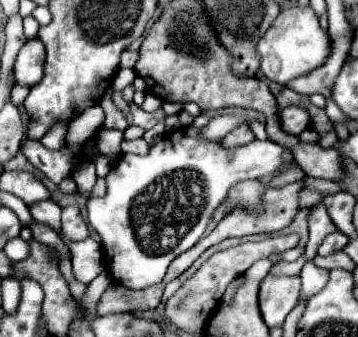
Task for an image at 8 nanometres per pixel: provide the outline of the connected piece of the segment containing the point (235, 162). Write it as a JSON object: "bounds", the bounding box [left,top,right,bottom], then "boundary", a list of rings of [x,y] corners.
{"bounds":[88,125,286,289],"boundary":[[[186,125],[168,133],[160,143],[156,143],[146,157],[140,155],[120,155],[118,163],[106,177],[108,191],[104,197],[88,199],[88,223],[96,229],[102,239],[108,257],[108,271],[112,279],[128,289],[144,289],[148,285],[160,283],[168,265],[174,257],[188,251],[202,235],[204,229],[216,211],[216,207],[224,201],[228,189],[240,179],[260,179],[272,175],[282,169],[286,163],[282,159],[284,147],[266,141],[252,141],[238,149],[224,149],[220,141],[202,141],[198,139],[198,129]]]}

